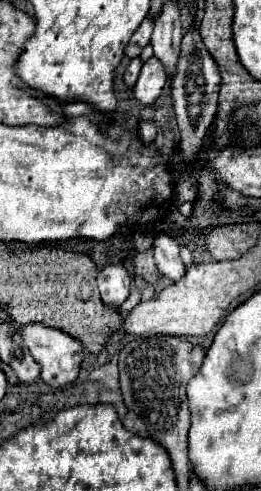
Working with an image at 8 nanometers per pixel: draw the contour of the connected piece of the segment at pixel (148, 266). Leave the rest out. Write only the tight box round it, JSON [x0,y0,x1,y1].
[135,251,157,283]

